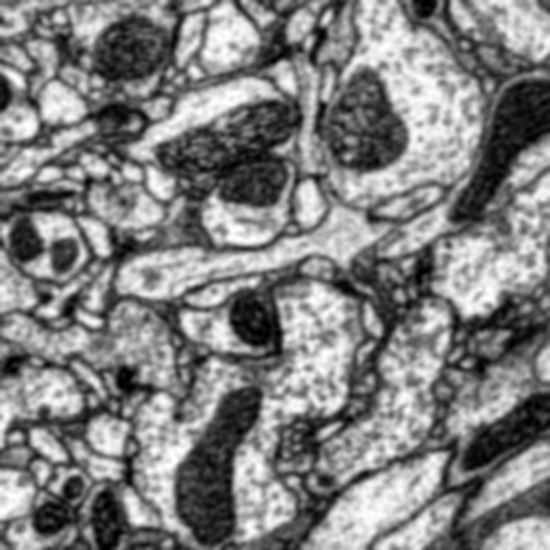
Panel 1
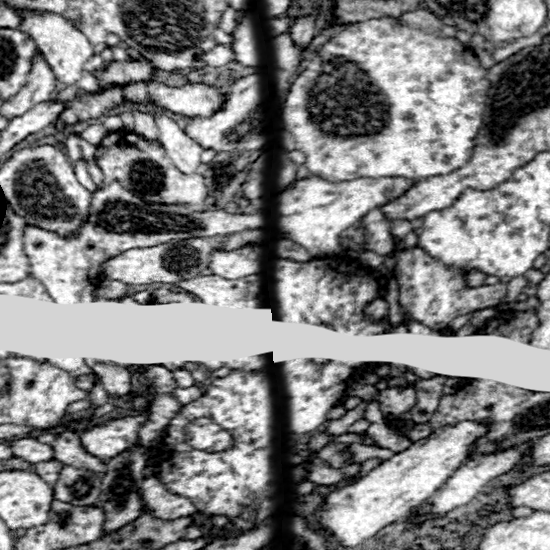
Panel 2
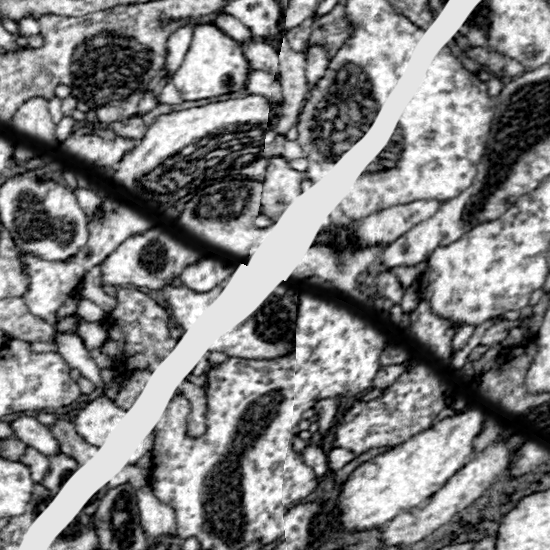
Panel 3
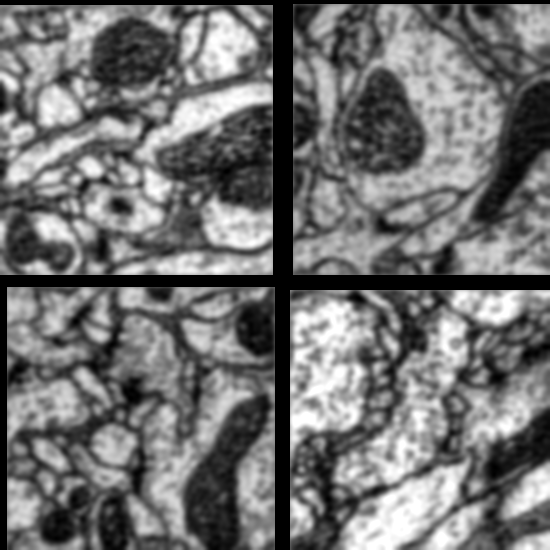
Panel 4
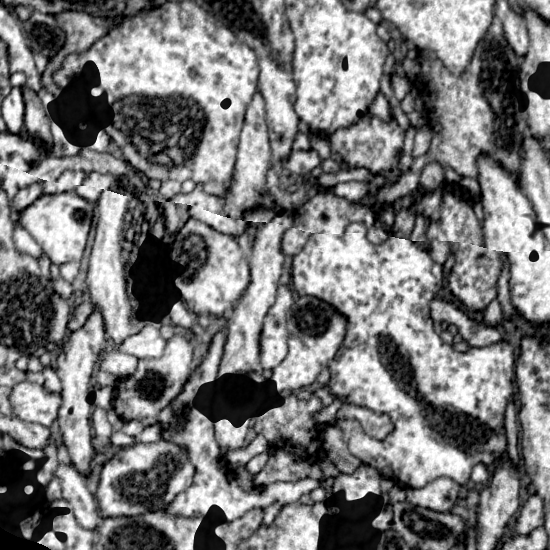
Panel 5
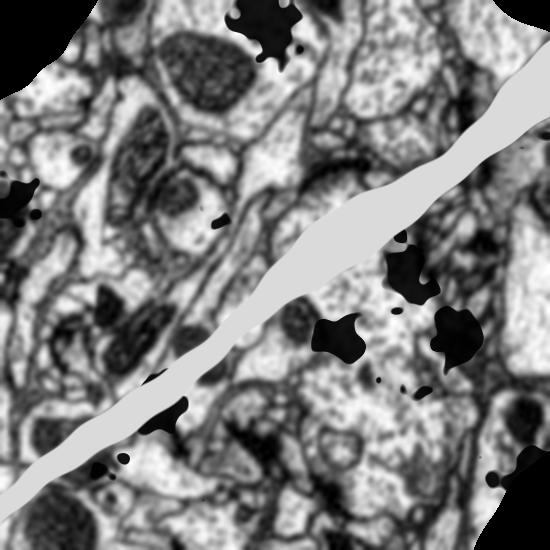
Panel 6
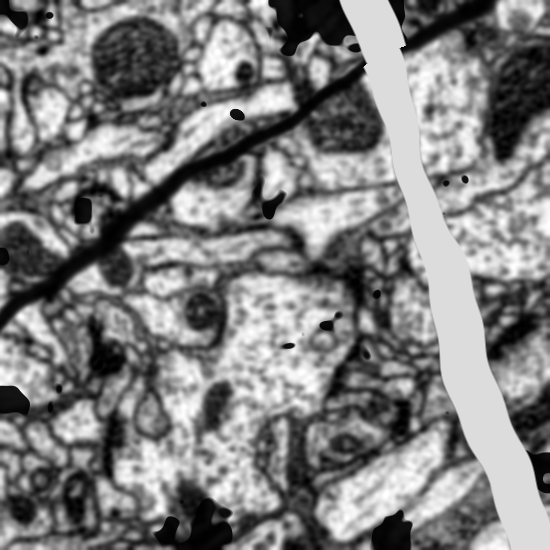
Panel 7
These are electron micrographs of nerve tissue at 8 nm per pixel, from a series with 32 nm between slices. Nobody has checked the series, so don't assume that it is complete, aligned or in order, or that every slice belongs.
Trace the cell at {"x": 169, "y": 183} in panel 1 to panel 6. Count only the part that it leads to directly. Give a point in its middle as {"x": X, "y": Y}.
{"x": 108, "y": 260}

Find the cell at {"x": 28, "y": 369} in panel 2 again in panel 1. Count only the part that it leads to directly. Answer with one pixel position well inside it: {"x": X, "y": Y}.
{"x": 25, "y": 394}

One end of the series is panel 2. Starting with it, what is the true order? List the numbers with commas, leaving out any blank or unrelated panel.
2, 6, 7, 5, 3, 4, 1

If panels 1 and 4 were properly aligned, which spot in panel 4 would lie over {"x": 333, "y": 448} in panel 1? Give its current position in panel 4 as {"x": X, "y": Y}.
{"x": 347, "y": 463}

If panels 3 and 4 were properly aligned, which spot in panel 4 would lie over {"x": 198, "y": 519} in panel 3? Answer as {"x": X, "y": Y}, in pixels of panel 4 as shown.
{"x": 186, "y": 521}

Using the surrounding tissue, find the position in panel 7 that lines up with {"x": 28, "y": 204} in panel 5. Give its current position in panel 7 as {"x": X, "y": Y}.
{"x": 236, "y": 16}

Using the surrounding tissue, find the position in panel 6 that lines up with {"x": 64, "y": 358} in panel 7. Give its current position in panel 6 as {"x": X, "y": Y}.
{"x": 237, "y": 484}

